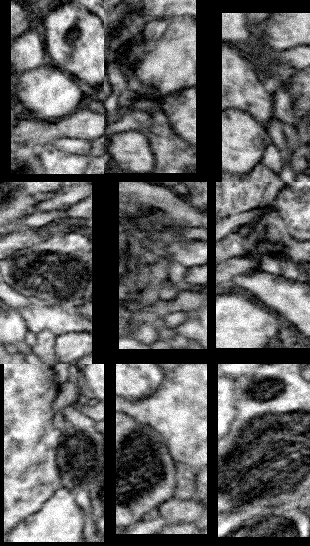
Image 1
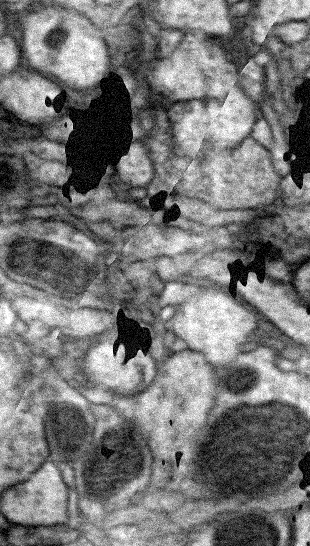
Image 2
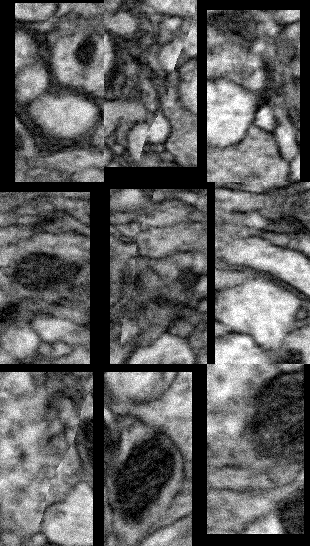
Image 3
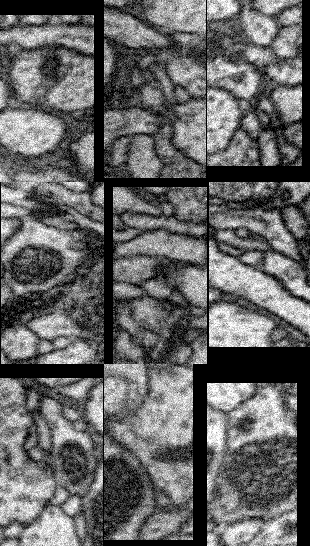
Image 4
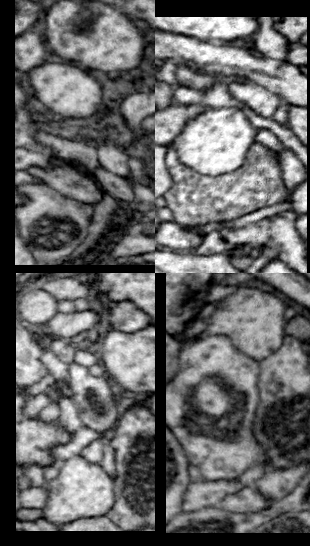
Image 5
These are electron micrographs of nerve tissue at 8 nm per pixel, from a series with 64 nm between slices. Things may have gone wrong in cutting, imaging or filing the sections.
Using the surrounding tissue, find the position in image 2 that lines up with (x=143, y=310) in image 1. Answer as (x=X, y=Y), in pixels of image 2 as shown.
(x=140, y=308)

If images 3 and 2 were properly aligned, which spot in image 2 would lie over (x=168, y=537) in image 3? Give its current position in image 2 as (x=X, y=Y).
(x=130, y=534)

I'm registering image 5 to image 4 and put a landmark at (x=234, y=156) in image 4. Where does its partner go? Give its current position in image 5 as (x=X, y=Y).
(x=251, y=169)

